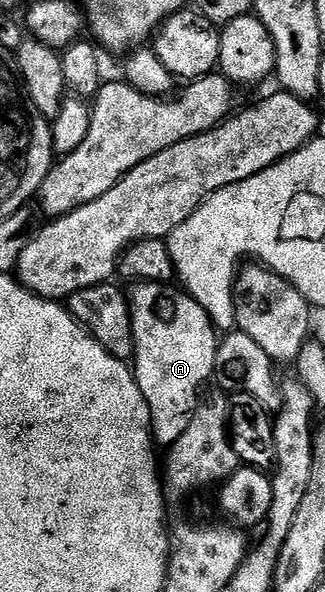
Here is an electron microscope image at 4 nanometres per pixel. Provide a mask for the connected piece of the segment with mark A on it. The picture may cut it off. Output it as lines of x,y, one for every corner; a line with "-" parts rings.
137,281
128,292
132,369
150,410
153,441
168,448
186,432
200,404
200,390
215,377
218,330
194,297
175,285

